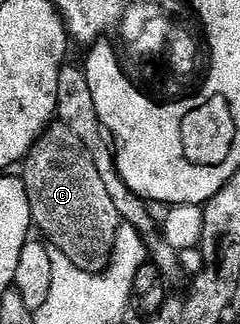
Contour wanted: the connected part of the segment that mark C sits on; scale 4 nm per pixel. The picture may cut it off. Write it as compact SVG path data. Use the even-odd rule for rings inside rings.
M52 124L31 145L21 169L27 209L34 229L36 226L53 249L66 256L78 270L98 274L106 269L115 250L121 219L81 140L77 140L69 128Z

